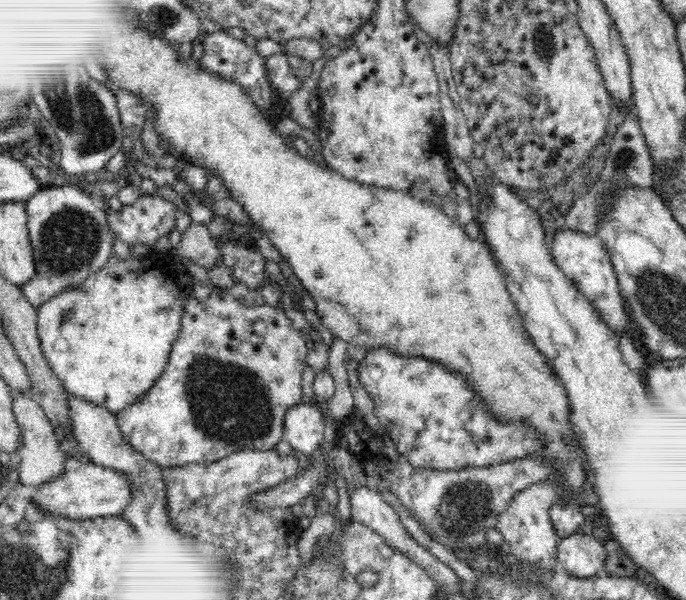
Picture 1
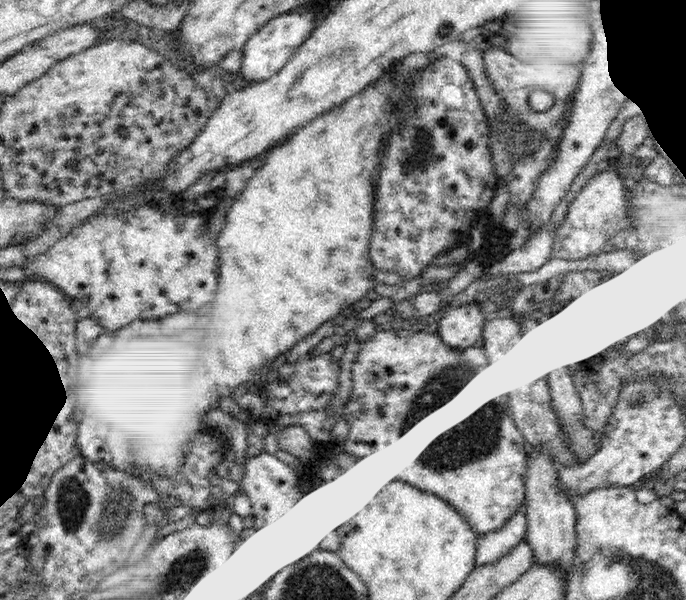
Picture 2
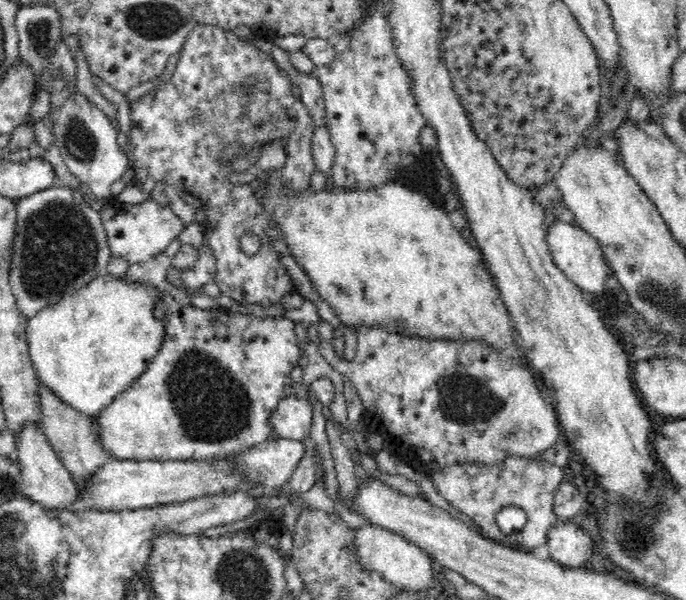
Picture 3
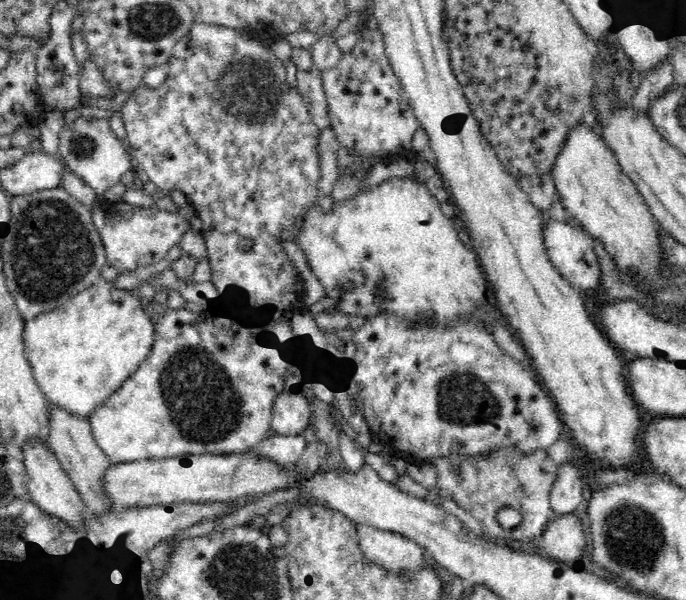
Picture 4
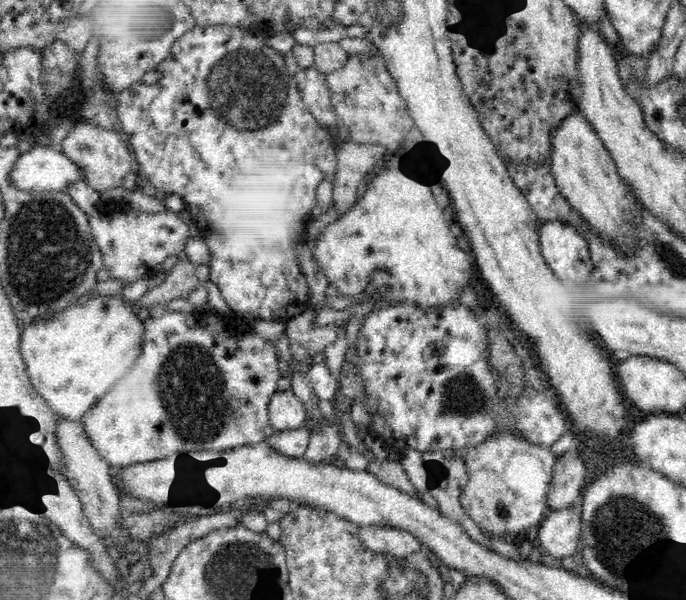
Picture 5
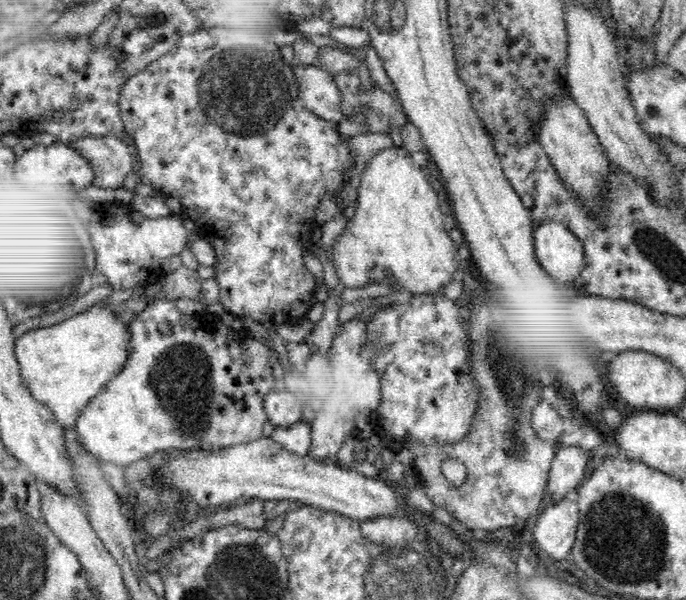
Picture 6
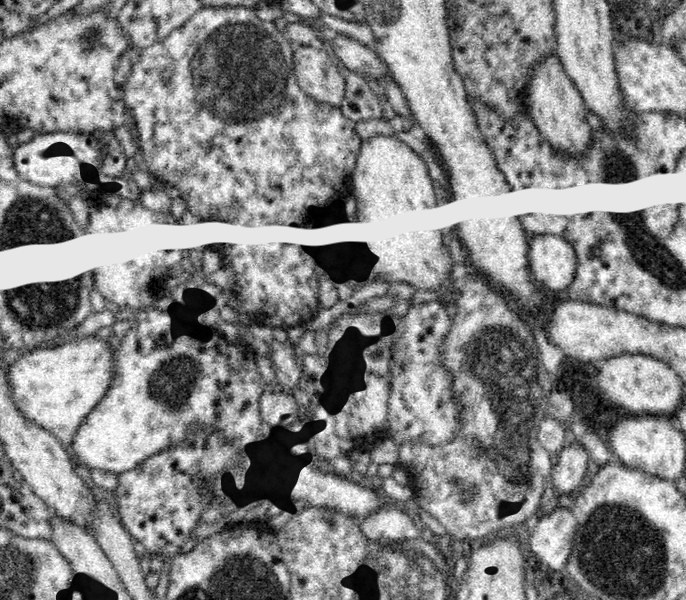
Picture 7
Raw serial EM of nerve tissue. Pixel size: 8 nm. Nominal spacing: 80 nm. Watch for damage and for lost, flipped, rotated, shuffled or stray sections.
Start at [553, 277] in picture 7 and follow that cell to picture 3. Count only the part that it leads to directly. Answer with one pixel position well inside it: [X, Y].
[578, 254]

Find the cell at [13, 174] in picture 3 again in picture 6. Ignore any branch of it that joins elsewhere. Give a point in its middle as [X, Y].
[58, 170]

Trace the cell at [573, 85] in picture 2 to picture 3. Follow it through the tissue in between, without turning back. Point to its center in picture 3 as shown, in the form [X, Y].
[480, 491]

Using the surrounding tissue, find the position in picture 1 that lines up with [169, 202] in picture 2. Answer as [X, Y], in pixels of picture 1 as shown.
[438, 143]

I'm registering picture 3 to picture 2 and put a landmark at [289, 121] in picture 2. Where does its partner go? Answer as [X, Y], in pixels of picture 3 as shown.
[507, 270]

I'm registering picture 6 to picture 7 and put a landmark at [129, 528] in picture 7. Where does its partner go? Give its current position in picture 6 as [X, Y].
[128, 519]

